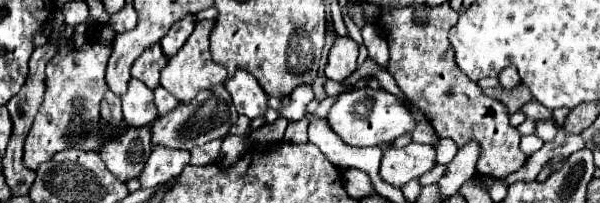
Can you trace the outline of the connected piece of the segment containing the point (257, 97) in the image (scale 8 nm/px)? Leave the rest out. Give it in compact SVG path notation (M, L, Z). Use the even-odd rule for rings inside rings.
M243 69L235 71L235 75L225 81L225 89L229 91L229 95L241 115L255 119L267 111L267 95L259 87L259 83L255 83L255 77L249 75L247 71L243 71Z

